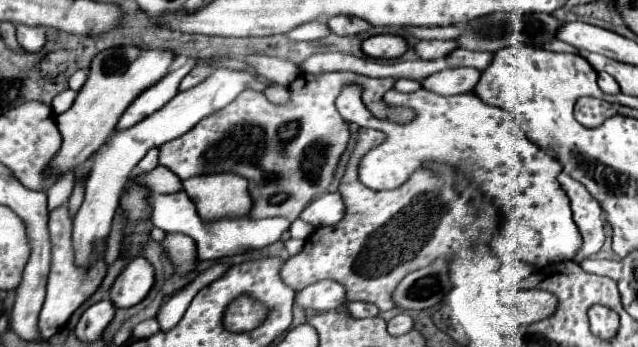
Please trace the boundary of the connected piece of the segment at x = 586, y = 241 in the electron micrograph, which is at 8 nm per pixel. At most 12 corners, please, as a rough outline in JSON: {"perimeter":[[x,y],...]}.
{"perimeter":[[558,175],[582,245],[576,263],[600,251],[604,217],[600,205],[570,175]]}

